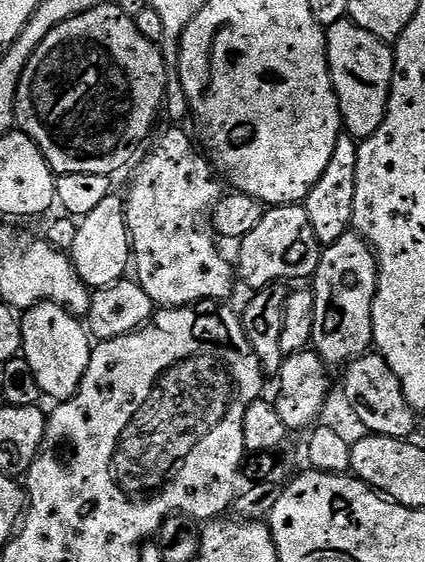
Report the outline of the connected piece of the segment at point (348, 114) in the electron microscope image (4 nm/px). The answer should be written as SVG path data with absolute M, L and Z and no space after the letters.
M349 19L337 22L326 29L326 34L327 65L335 87L335 97L339 100L339 113L346 135L362 142L378 130L387 113L387 100L391 97L391 79L395 69L395 53L390 43L378 40L376 36L369 34L369 30L361 30L361 26L357 26Z

